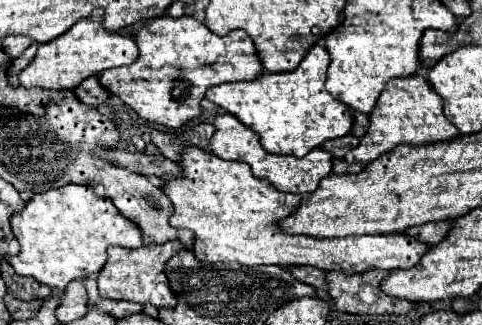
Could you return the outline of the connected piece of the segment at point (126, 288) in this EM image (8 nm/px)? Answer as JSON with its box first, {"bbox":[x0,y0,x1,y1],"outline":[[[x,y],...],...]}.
{"bbox":[97,241,181,307],"outline":[[[169,241],[163,245],[143,245],[139,249],[111,247],[107,249],[107,265],[97,275],[99,295],[117,301],[133,301],[133,303],[151,303],[155,307],[175,307],[177,299],[169,293],[169,283],[163,273],[163,265],[169,257],[173,257],[181,249],[179,241]]]}

